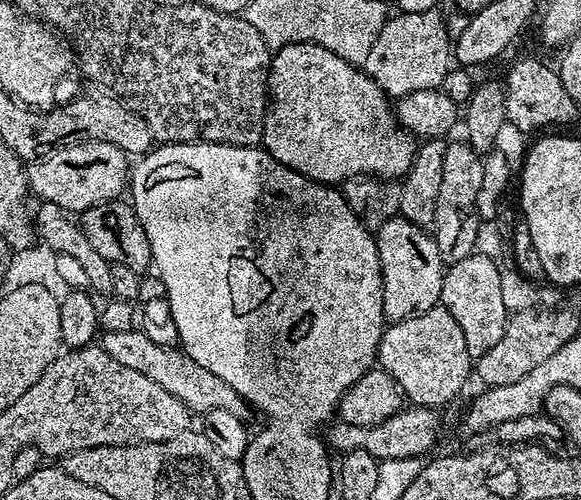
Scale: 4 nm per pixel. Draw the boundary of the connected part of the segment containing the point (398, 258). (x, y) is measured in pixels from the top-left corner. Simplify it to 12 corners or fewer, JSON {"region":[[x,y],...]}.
{"region":[[399,214],[376,230],[383,321],[439,307],[433,235]]}

